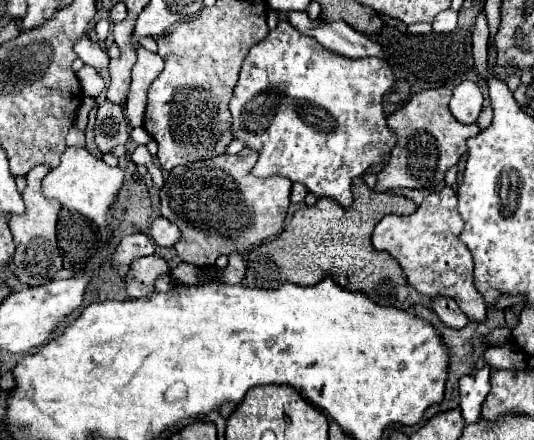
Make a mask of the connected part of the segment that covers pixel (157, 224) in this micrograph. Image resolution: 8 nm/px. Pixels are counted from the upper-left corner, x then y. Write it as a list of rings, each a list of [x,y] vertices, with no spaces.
[[[156,216],[150,224],[148,236],[158,244],[158,246],[174,246],[180,238],[180,230],[176,228],[176,224],[172,224],[170,220],[166,220],[164,216]]]

